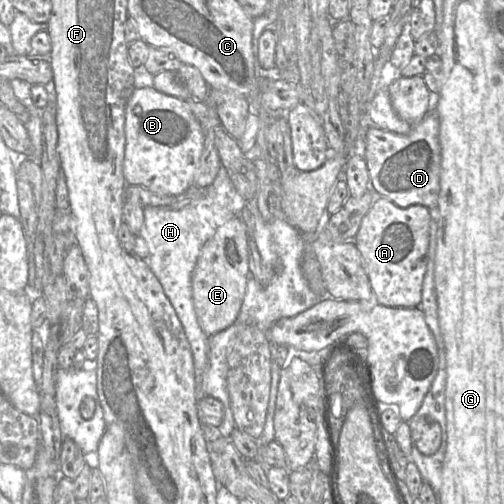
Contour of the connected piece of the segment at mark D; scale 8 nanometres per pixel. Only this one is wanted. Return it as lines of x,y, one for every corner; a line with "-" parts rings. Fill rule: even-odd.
436,108
414,124
409,134
402,135
371,126
366,135
364,158
373,192
400,208
423,205
438,208
441,172
440,117

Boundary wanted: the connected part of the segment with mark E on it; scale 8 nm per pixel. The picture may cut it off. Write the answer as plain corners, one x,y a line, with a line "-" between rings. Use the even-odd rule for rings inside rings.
234,216
219,227
201,249
192,272
192,299
198,323
209,337
225,330
237,319
250,276
245,224

